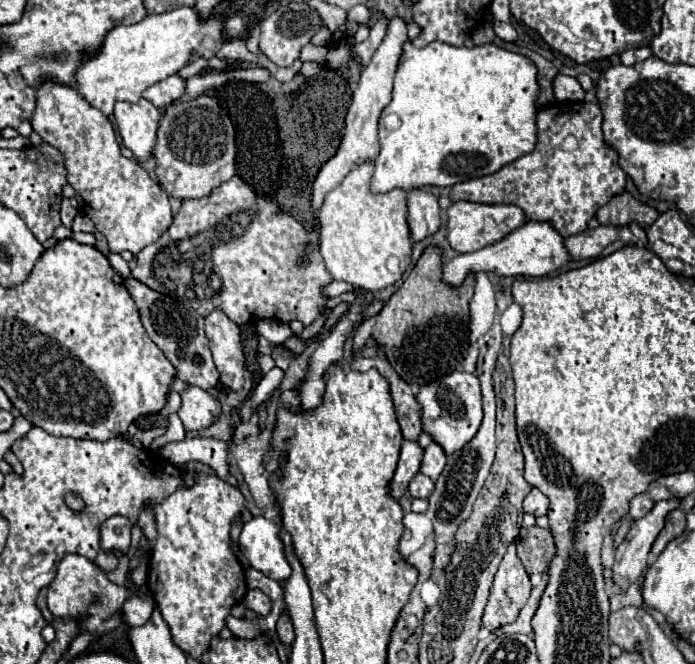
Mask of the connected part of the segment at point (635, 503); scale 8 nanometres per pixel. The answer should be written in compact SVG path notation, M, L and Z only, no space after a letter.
M644 492L644 494L638 494L632 502L630 502L630 516L634 518L634 520L638 520L638 518L642 518L642 516L646 516L650 510L652 510L652 506L654 506L654 502L648 498L648 494Z

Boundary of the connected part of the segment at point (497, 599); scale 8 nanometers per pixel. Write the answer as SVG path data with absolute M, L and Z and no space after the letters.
M510 542L498 572L494 576L494 584L488 596L488 604L482 614L482 626L490 632L498 630L504 624L510 624L518 618L522 606L530 596L532 584L530 578L516 556L516 542Z

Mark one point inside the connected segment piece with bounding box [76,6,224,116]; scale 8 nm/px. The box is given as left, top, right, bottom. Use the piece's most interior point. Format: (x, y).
(133, 58)

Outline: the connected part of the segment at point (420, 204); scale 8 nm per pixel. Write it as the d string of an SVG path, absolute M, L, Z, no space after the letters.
M422 188L408 192L408 224L412 240L424 240L440 228L440 208L438 198Z

